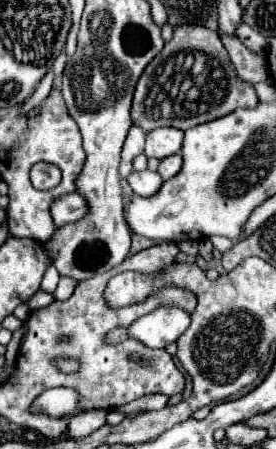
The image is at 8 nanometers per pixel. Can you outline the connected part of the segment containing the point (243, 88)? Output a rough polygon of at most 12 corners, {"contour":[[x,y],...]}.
{"contour":[[178,25],[148,63],[132,125],[186,131],[256,107],[218,33]]}

